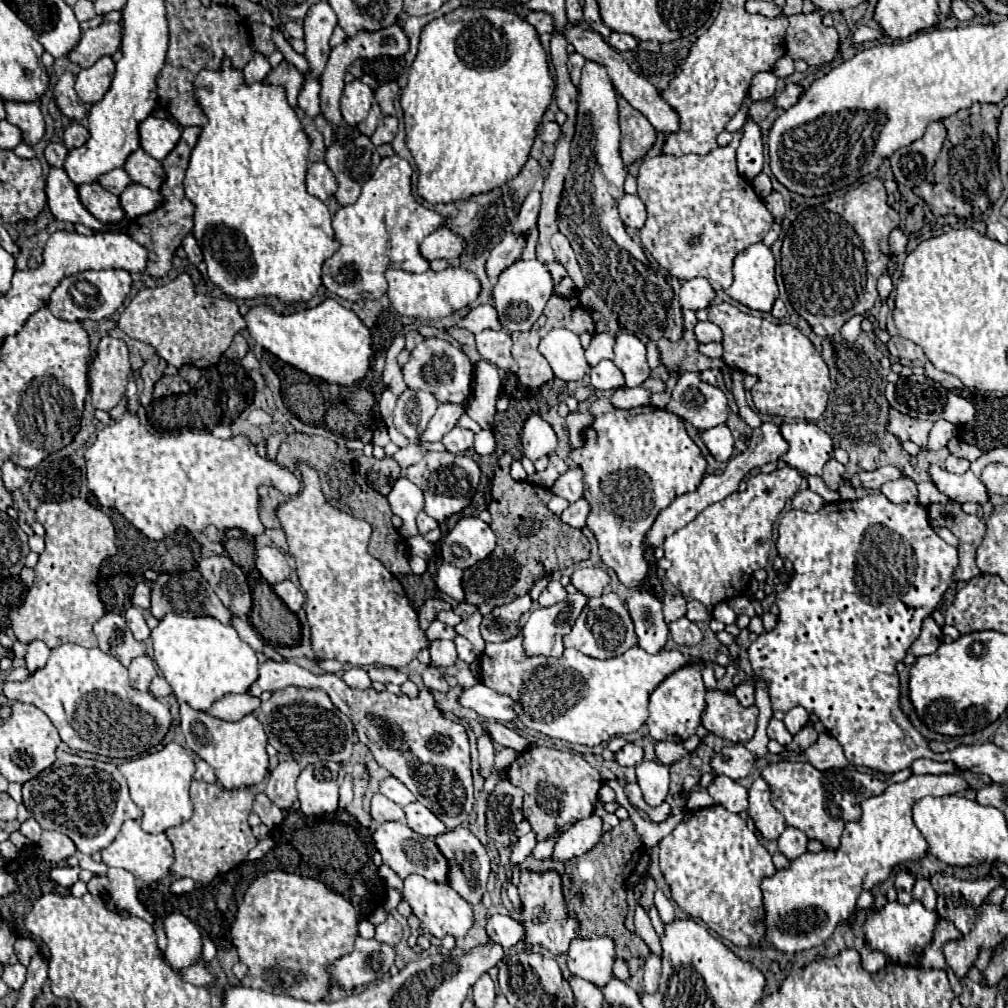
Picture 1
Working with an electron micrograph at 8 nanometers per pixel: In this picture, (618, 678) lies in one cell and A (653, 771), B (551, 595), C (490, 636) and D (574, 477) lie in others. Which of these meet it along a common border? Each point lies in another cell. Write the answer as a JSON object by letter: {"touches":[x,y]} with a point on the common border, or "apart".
{"A":"apart","B":"apart","C":{"touches":[504,640]},"D":"apart"}

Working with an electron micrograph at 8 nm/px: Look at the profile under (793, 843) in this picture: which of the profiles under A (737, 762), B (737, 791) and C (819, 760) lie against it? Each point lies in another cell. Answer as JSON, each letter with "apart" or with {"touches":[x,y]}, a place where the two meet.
{"A":"apart","B":"apart","C":"apart"}

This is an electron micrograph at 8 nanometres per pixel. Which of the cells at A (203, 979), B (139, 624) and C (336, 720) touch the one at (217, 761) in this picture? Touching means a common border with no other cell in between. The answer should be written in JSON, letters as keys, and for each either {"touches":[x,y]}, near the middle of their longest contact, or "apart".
{"A":"apart","B":"apart","C":{"touches":[262,727]}}

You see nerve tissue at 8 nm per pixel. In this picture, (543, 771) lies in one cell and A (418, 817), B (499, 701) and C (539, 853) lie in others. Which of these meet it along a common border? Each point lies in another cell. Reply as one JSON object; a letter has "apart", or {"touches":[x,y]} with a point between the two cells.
{"A":"apart","B":"apart","C":{"touches":[550,836]}}

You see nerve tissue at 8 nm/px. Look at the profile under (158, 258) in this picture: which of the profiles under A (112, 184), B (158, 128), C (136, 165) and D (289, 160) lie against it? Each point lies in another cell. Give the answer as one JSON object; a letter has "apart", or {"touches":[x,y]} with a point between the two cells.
{"A":"apart","B":{"touches":[174,146]},"C":{"touches":[164,174]},"D":{"touches":[183,182]}}

